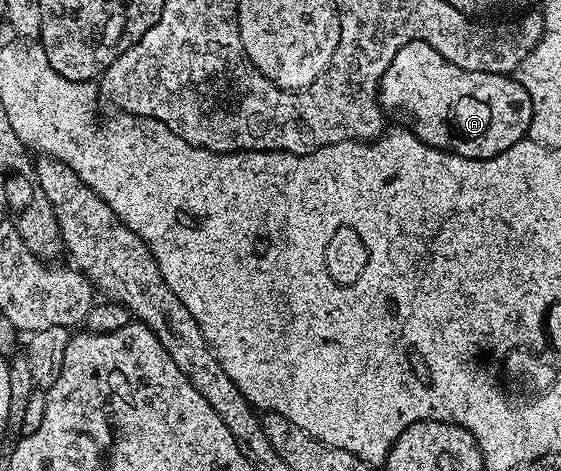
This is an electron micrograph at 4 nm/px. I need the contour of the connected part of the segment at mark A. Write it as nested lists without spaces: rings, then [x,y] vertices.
[[[408,42],[383,72],[377,101],[386,119],[410,130],[419,140],[461,158],[493,158],[528,135],[533,119],[531,96],[516,77],[471,72],[451,64],[431,44]]]

